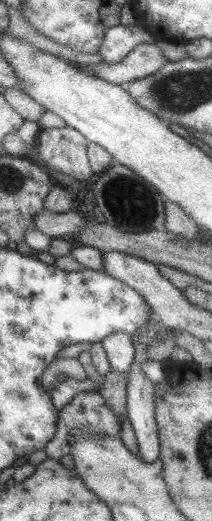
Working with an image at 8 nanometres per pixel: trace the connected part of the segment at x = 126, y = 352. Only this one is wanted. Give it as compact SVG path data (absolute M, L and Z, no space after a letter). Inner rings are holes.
M116 331L116 333L110 333L102 341L99 341L111 369L122 371L124 374L130 371L130 365L134 361L134 346L130 341L130 336L128 333Z

